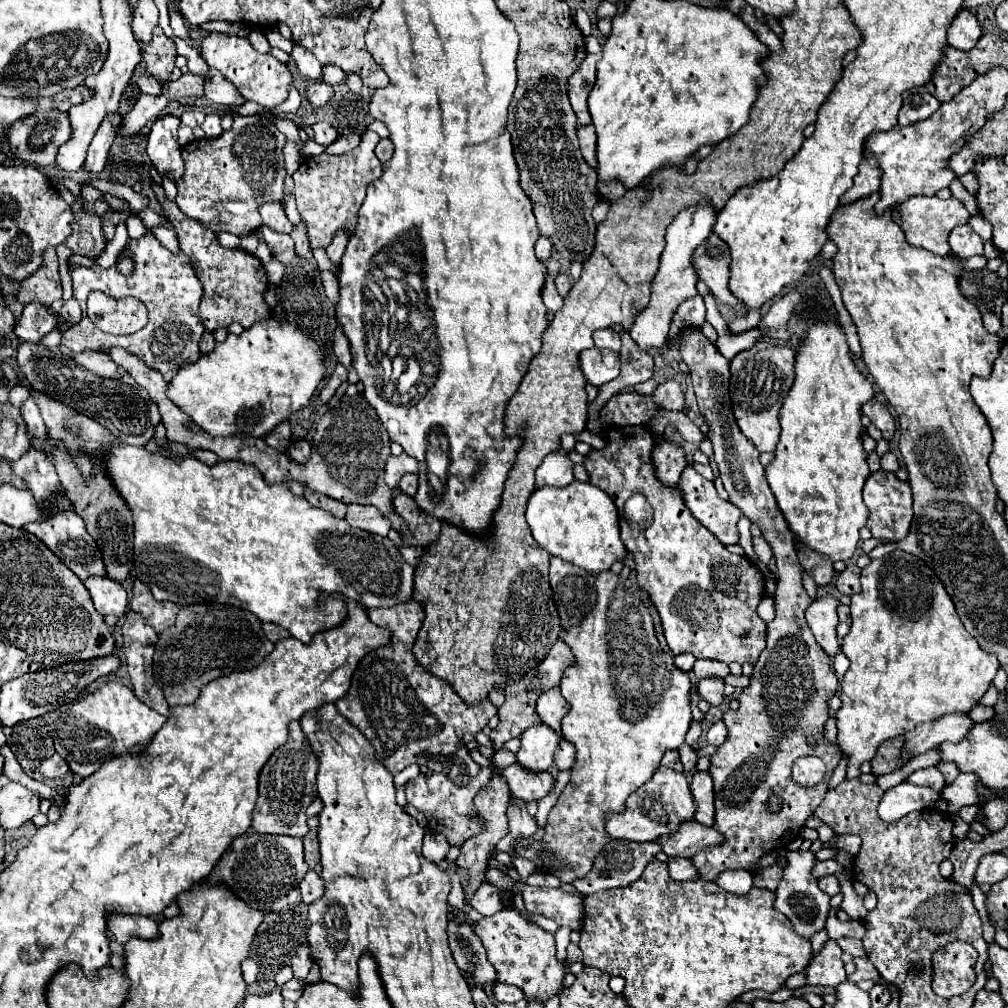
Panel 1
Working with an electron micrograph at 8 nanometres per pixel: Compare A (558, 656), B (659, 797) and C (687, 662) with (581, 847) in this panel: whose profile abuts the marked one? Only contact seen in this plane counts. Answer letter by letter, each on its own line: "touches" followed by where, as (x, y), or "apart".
A: touches (573, 656)
B: touches (625, 804)
C: touches (676, 666)

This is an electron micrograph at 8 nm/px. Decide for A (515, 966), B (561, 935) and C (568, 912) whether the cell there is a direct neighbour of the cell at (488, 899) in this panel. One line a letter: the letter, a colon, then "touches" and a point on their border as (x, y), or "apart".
A: touches (495, 913)
B: apart
C: touches (492, 884)

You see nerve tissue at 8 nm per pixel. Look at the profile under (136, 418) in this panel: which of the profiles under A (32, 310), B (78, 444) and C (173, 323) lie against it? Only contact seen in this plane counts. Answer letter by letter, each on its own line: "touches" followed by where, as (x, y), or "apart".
A: touches (30, 341)
B: touches (76, 410)
C: touches (81, 351)

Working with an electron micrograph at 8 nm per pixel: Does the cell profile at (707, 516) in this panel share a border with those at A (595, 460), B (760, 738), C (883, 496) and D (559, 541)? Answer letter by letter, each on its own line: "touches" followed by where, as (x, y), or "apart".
A: touches (698, 520)
B: touches (735, 506)
C: apart
D: apart

